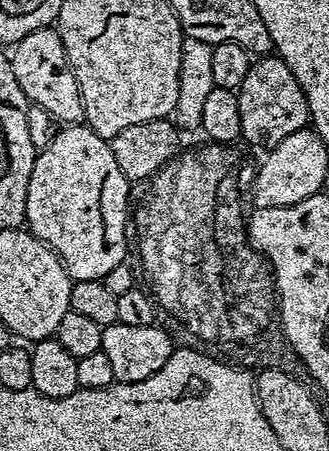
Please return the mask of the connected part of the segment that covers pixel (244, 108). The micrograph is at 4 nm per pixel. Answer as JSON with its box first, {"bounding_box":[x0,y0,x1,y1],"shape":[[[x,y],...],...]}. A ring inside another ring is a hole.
{"bounding_box":[236,56,310,144],"shape":[[[262,56],[251,61],[248,76],[244,76],[244,84],[240,84],[236,93],[240,104],[240,128],[245,141],[273,144],[292,132],[307,129],[310,122],[308,100],[304,96],[304,88],[300,88],[296,76],[292,76],[292,68],[288,68],[284,59]]]}

